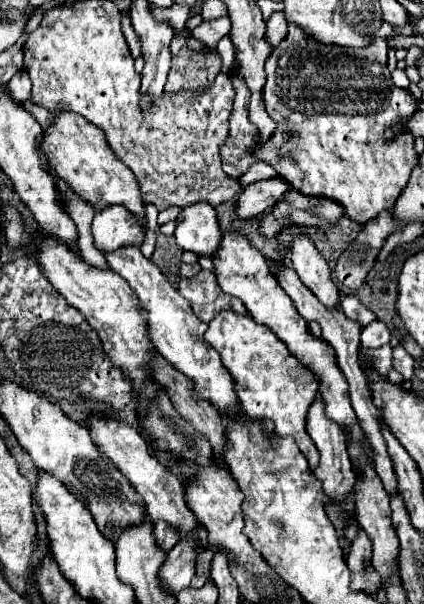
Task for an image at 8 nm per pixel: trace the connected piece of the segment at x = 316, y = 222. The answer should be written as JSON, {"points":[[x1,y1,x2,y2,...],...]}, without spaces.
{"points":[[290,189,278,205,272,205,262,213,262,219,258,219,258,231,264,239,274,239,292,225,326,229,326,225,338,223,344,215,342,205,328,197,304,195,298,189]]}

